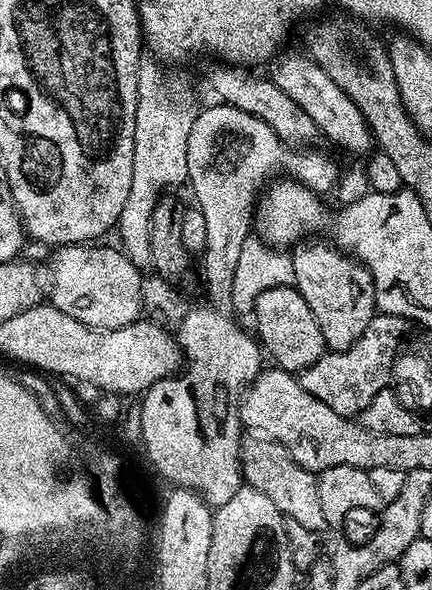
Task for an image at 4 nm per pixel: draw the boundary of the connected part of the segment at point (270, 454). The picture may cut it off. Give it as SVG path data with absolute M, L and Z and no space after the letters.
M263 436L248 437L240 444L240 472L243 481L251 489L262 492L262 496L267 496L285 518L298 520L298 524L311 530L323 531L325 525L322 504L318 501L317 475L298 465L281 442Z

